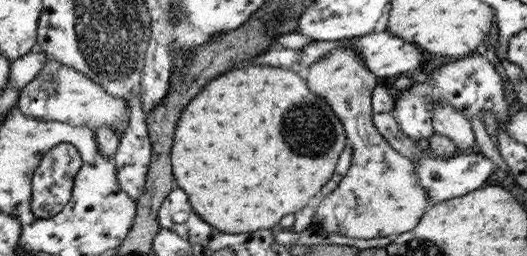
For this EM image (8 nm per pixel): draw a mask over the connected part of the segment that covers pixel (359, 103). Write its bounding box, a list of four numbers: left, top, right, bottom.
[306,46,432,239]

